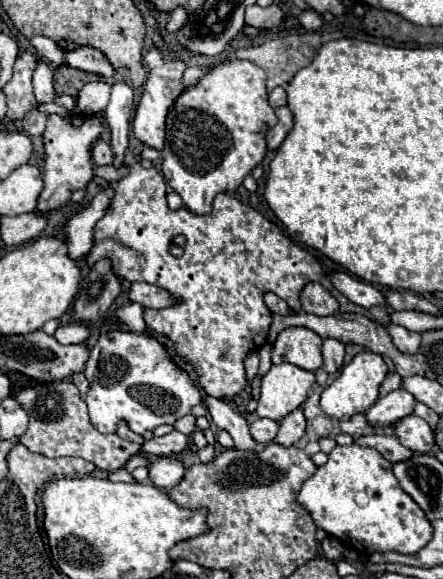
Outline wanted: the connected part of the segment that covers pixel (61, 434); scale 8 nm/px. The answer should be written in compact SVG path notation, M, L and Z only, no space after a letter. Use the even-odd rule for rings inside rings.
M60 380L60 382L50 382L50 384L28 386L16 394L16 400L20 402L20 406L24 406L24 410L28 410L28 418L30 418L28 430L20 438L20 444L24 444L30 452L44 454L48 458L80 456L96 464L100 470L108 470L108 472L122 468L130 460L130 456L140 452L138 444L122 440L116 434L102 434L90 424L86 402L80 398L78 388L72 382ZM36 400L42 404L40 414L36 414L34 410Z

